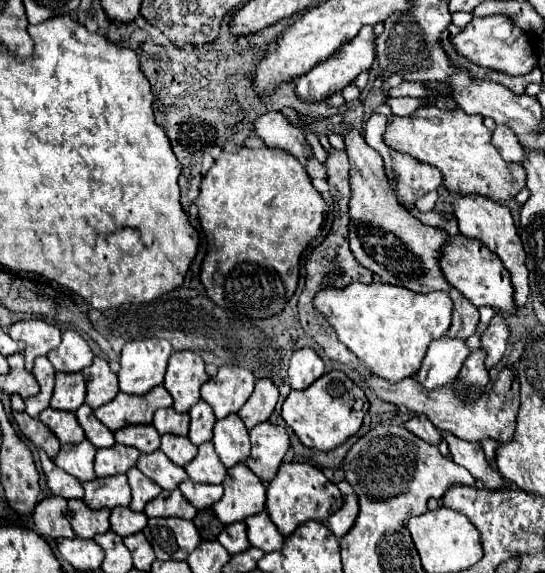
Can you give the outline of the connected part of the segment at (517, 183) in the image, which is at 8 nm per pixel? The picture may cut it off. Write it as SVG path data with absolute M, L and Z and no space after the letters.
M423 106L413 114L413 118L391 116L383 140L389 148L437 168L443 176L443 186L453 194L481 194L495 202L505 202L515 198L515 194L525 186L525 170L515 164L507 164L499 156L497 148L491 144L491 132L485 128L481 116L465 114L461 108L445 112L435 106Z

